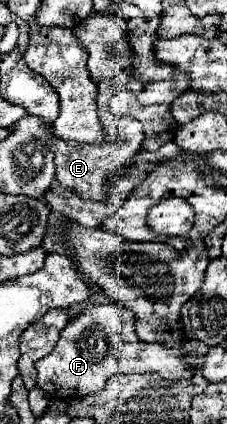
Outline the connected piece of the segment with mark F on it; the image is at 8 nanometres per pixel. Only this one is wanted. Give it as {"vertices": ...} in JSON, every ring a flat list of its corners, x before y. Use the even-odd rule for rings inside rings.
{"vertices":[[101,303,101,305,89,305,85,307,77,317,73,317,67,327,61,331,61,337,55,345,55,349,39,359,35,363,35,369,39,373,37,387,41,387,49,397,85,397,89,393,101,391,109,377,121,375,121,373,159,373,169,381,181,379,185,375,185,359,183,359,183,347,165,349,157,343,143,343,135,333,135,313,117,305,117,303]]}

